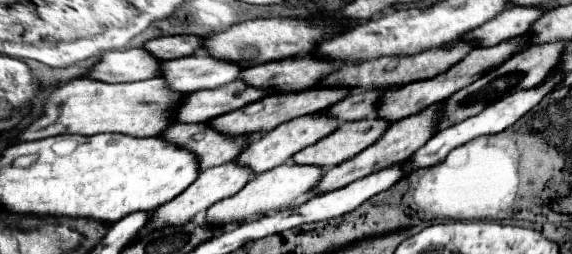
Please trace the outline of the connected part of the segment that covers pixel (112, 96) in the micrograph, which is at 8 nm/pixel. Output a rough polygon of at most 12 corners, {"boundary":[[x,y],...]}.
{"boundary":[[77,78],[45,96],[19,142],[157,136],[185,94],[165,78]]}

